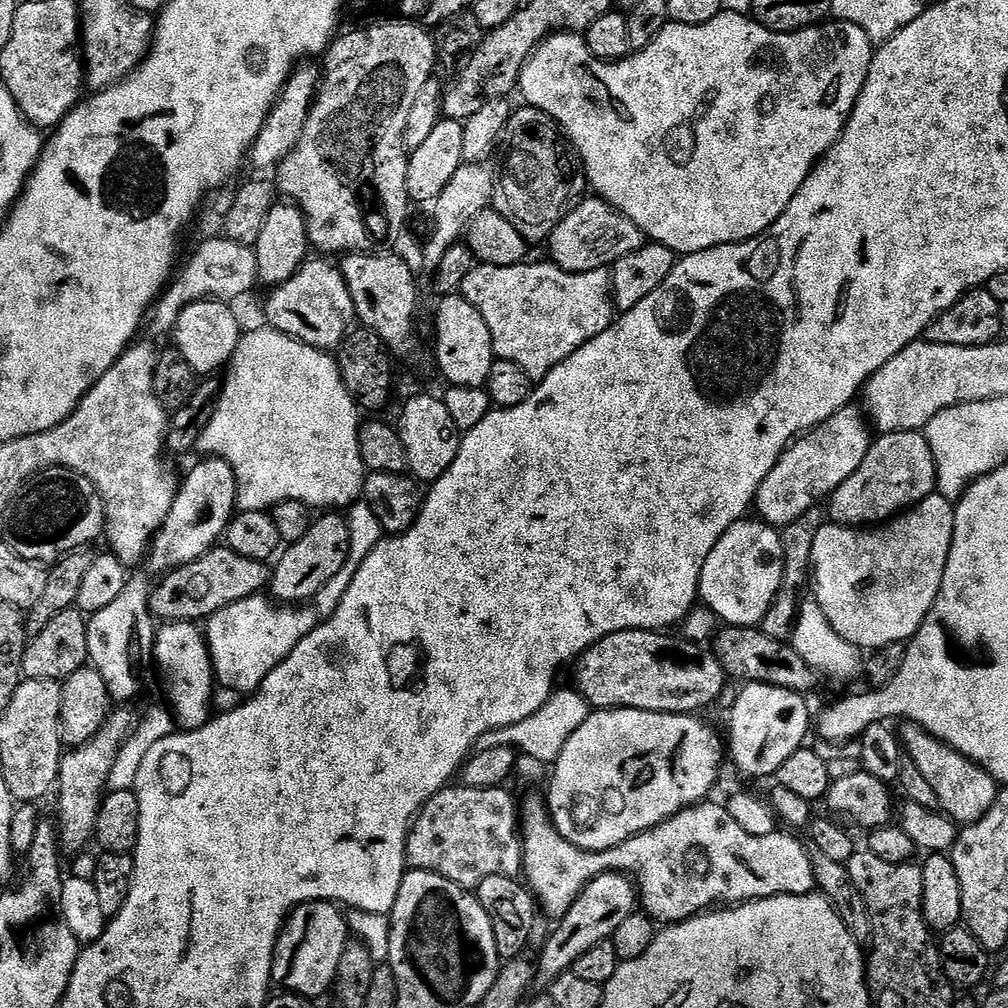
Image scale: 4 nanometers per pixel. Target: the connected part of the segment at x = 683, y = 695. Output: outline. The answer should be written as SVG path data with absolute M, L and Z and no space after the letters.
M630 630L610 634L589 648L574 665L576 691L588 699L593 709L629 708L630 710L650 710L651 712L679 712L696 714L699 708L708 708L724 692L726 677L724 668L718 662L715 651L705 650L699 644L689 644L683 639L661 634L659 631L643 632Z

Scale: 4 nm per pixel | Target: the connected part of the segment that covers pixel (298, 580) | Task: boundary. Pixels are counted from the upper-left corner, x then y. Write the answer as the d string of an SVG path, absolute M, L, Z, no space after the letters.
M340 514L321 516L324 516L321 520L320 517L313 519L305 537L279 553L276 568L274 564L271 569L270 592L281 605L315 601L318 590L322 590L322 586L326 586L326 582L330 582L330 578L342 570L342 566L346 566L346 558L350 554L350 526L347 519Z

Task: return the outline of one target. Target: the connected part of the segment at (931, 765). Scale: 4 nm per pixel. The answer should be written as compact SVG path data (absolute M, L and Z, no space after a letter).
M905 723L901 728L904 729L899 729L898 735L907 759L912 760L919 774L922 774L922 778L926 778L931 789L934 790L939 811L960 826L973 824L982 819L986 810L990 810L990 806L994 806L996 801L998 795L996 779L985 768L973 764L942 741L935 740L929 732L925 732L917 724Z

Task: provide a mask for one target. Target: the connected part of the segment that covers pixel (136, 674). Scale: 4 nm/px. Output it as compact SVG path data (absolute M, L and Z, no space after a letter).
M128 584L110 606L91 613L88 621L88 658L91 667L102 674L106 690L113 701L132 702L140 692L140 683L144 680L144 667L154 660L156 647L156 629L154 617L148 609L148 597L140 584Z

